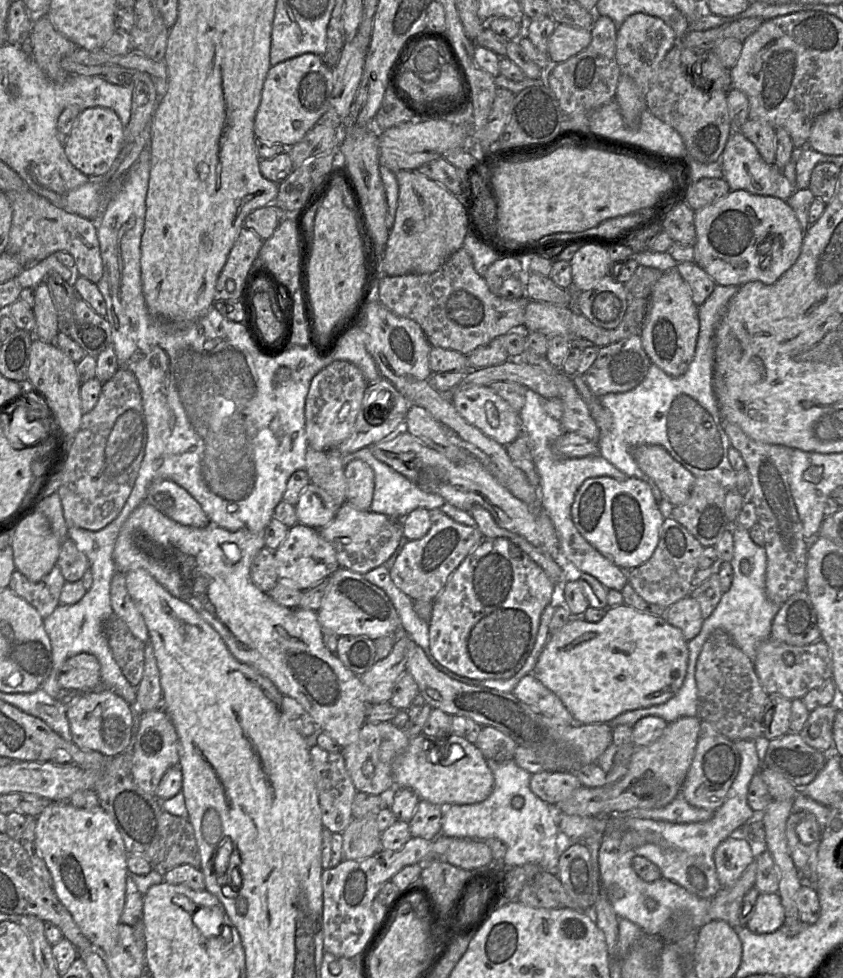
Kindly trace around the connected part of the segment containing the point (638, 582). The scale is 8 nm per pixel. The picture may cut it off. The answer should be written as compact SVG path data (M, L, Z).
M672 517L664 520L659 543L644 564L628 571L629 584L646 602L669 608L677 601L690 596L692 580L699 570L699 558L704 547Z

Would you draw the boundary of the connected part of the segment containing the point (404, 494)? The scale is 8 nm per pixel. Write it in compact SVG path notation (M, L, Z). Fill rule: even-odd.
M364 447L354 453L342 455L342 463L345 467L352 460L362 460L370 466L374 473L374 492L369 510L374 513L384 514L394 519L403 519L417 508L427 511L440 509L446 501L439 495L426 493L411 483L406 477L376 459L370 447Z

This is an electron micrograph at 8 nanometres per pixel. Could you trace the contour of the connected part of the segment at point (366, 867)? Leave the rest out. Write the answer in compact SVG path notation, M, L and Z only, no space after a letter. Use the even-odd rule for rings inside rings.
M412 837L397 851L382 849L362 860L344 859L338 866L322 871L323 947L324 952L354 959L369 938L376 923L372 903L382 886L401 869L413 864L425 864L433 858L433 841Z

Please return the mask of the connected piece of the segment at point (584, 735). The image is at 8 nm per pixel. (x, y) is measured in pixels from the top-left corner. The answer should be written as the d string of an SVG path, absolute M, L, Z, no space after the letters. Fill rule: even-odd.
M411 639L407 645L407 655L406 671L413 676L425 703L450 716L467 717L482 727L491 726L503 732L518 746L535 752L545 763L545 772L574 774L583 766L597 763L599 757L613 743L613 729L607 723L559 725L534 711L513 693L470 686L451 679L437 670L424 650Z

